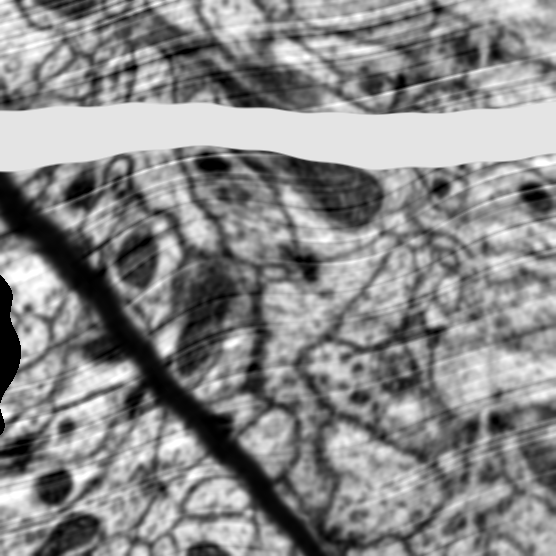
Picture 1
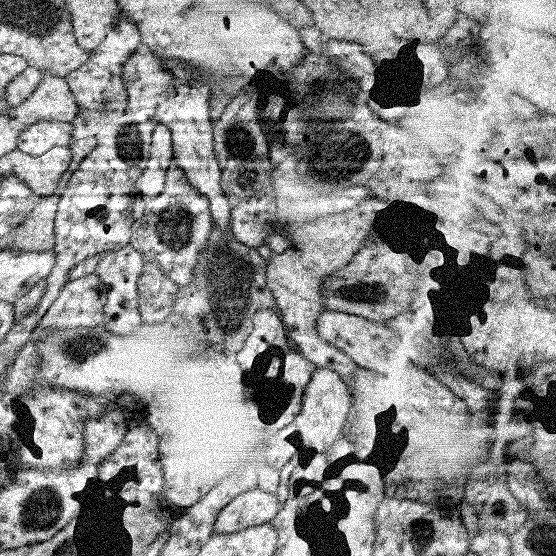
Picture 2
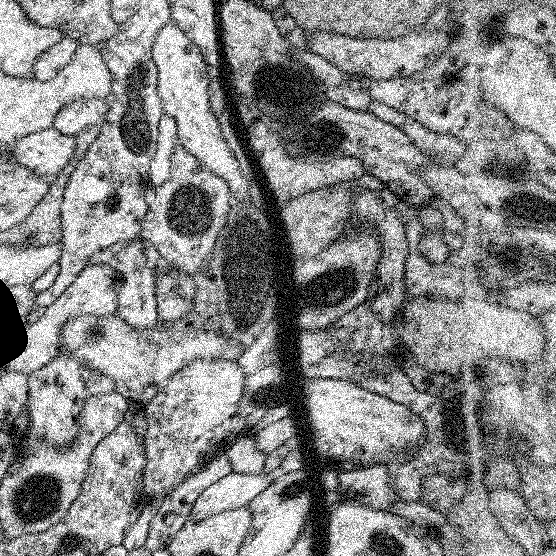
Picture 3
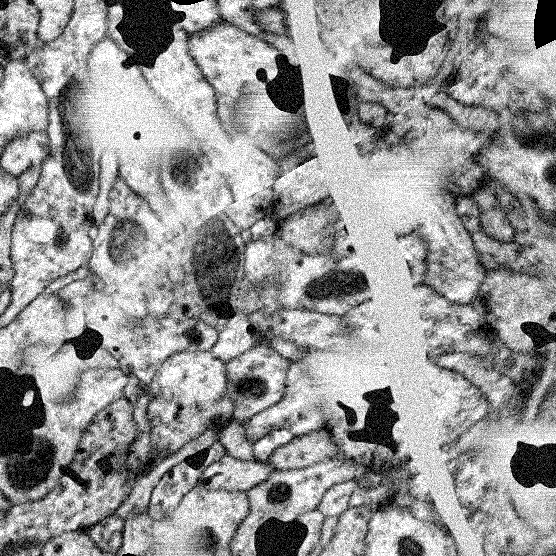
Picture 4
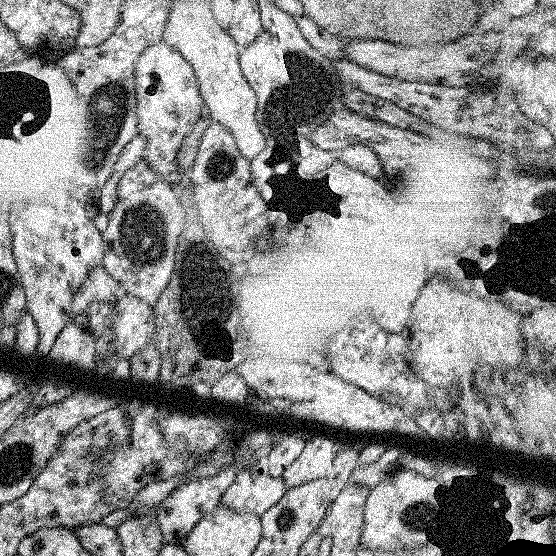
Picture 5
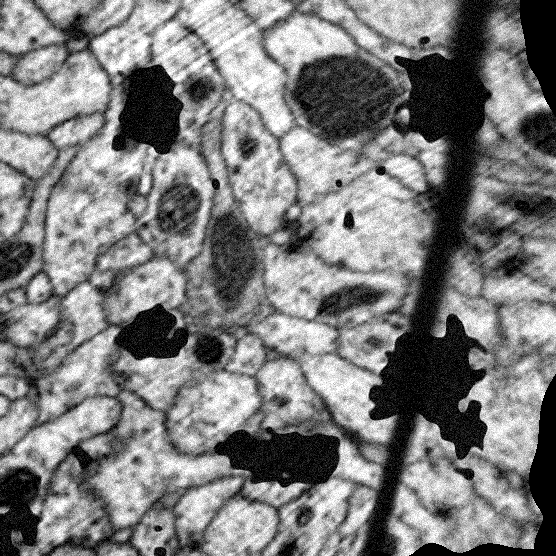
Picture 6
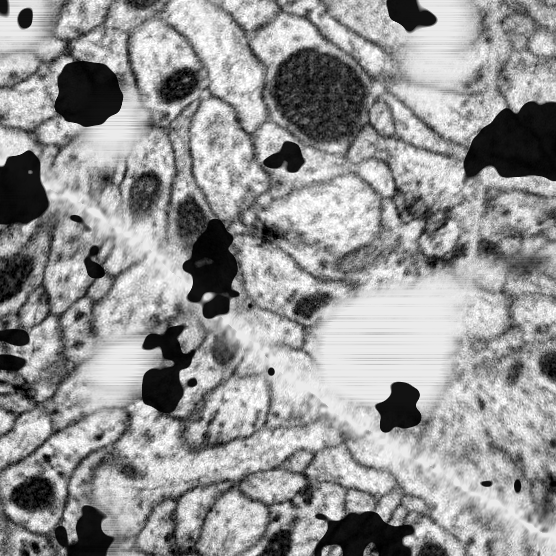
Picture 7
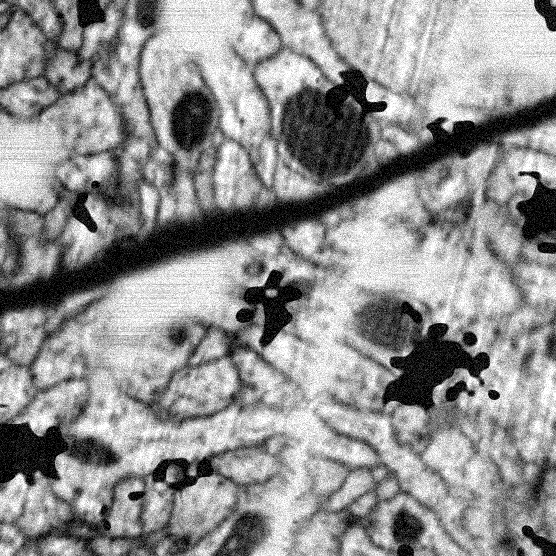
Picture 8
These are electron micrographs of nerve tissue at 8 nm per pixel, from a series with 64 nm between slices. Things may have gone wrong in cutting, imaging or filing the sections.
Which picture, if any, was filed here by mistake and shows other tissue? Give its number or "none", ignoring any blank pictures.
none

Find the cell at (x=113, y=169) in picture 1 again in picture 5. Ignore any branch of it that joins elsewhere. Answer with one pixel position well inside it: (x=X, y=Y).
(x=132, y=153)

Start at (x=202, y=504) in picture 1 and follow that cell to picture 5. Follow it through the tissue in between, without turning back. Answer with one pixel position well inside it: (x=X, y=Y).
(x=249, y=493)

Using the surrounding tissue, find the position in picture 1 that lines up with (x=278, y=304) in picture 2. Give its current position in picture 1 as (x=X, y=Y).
(x=260, y=329)

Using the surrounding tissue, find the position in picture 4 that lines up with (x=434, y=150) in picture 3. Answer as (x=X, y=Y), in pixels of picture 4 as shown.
(x=472, y=126)

